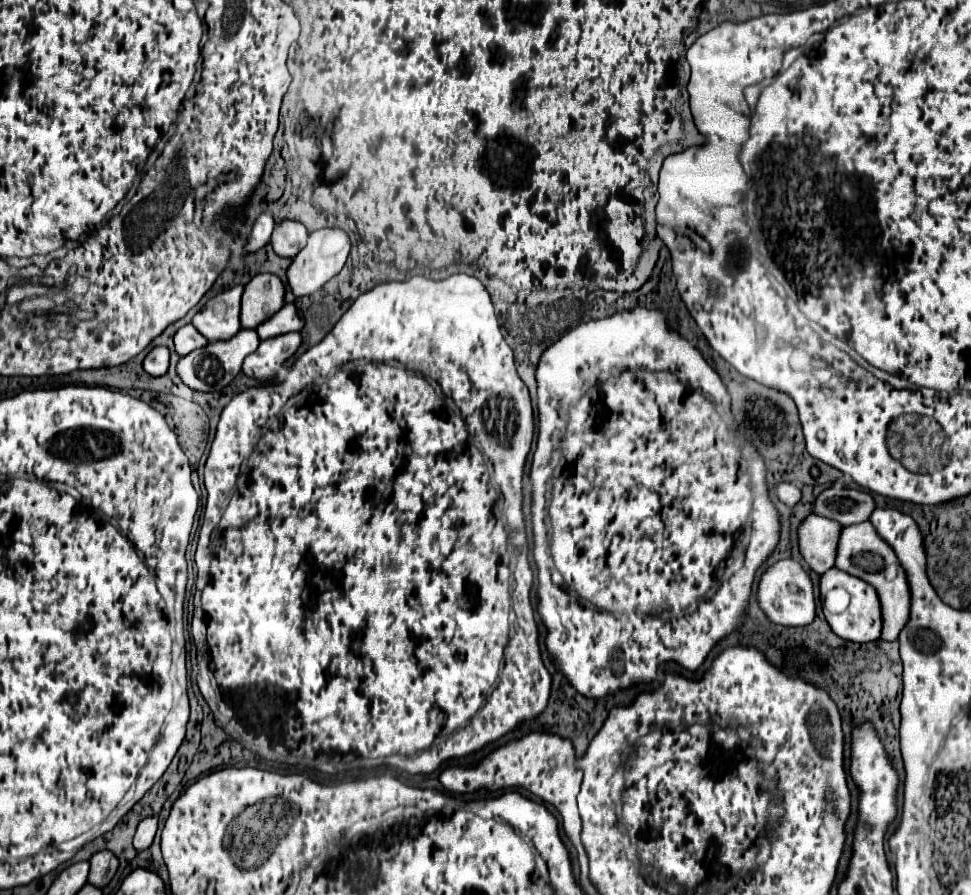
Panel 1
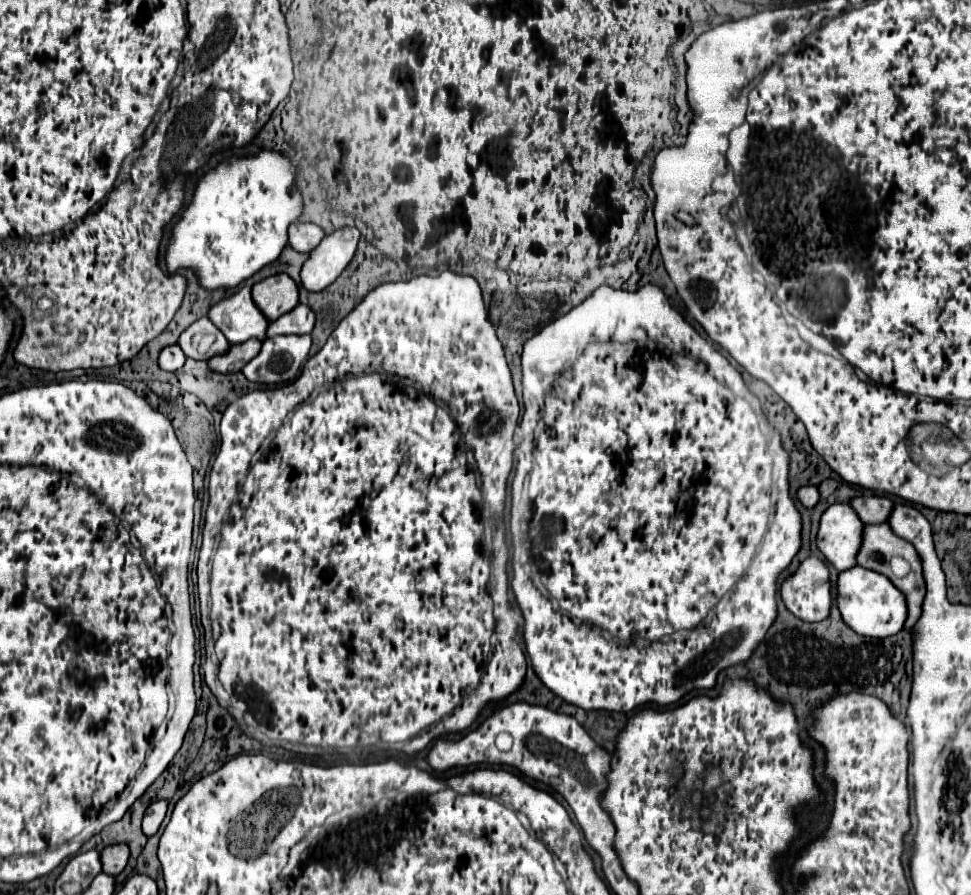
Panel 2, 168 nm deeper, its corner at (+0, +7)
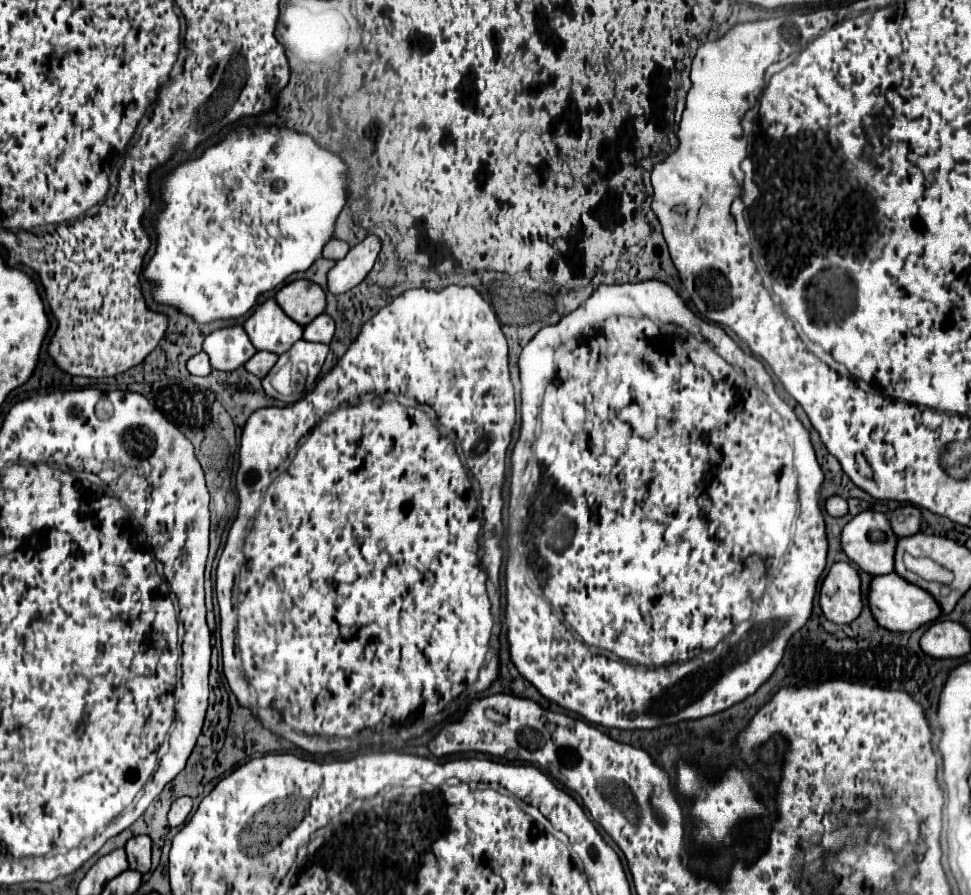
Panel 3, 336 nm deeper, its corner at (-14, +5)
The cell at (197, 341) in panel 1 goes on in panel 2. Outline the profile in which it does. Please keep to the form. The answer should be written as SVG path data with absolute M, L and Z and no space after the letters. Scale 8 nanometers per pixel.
M202 317L194 321L188 329L184 329L178 345L186 353L186 357L200 359L200 361L206 361L212 355L224 353L230 347L228 339L222 335L222 331L218 331L208 321L208 317Z

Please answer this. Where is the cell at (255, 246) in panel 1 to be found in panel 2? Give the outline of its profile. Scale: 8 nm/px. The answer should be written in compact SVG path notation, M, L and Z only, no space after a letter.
M260 151L254 157L222 161L216 169L208 171L198 181L194 201L184 211L182 221L174 225L172 241L166 249L168 271L174 273L178 271L178 267L194 269L200 285L206 289L236 287L240 281L252 277L264 265L280 257L280 251L288 243L286 229L290 223L298 221L300 213L302 213L302 195L294 187L292 161L288 157L284 157L278 151Z

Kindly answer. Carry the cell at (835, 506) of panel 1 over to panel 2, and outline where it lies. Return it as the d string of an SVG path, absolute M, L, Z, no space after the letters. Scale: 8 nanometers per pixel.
M860 495L852 497L848 505L858 513L862 523L884 523L894 503L884 495Z

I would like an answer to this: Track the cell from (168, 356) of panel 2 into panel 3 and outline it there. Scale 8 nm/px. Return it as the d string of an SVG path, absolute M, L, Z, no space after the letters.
M202 351L202 353L198 353L198 355L194 355L190 361L188 361L188 371L192 373L192 375L200 375L200 377L206 377L206 375L210 375L212 373L212 365L210 365L210 359L208 359L208 355Z

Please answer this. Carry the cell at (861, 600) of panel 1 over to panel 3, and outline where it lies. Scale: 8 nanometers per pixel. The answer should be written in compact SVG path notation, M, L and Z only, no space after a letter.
M898 573L874 577L868 599L870 599L870 609L876 615L876 621L890 631L914 631L920 625L926 625L942 615L938 601L932 599L932 595L928 591L908 583Z

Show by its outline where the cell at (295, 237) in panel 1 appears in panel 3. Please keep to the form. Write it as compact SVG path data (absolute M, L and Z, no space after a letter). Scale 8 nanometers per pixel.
M332 239L326 247L324 247L324 257L326 259L332 259L332 261L338 261L338 259L344 259L346 253L350 251L350 245L346 241L340 241L340 239Z

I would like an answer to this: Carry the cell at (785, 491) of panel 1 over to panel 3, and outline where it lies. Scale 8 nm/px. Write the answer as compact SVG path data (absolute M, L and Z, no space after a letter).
M830 497L826 501L826 511L832 515L832 517L844 517L848 513L848 503L844 497Z

